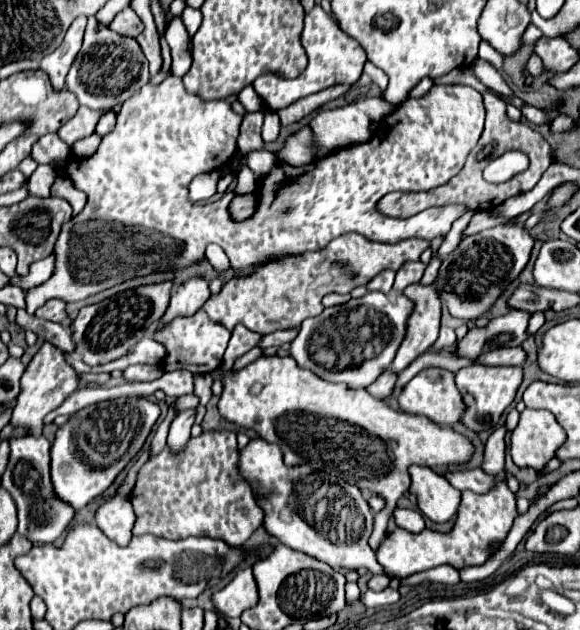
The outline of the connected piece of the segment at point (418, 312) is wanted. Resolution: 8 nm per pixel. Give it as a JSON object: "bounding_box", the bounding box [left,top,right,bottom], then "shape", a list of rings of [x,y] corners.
{"bounding_box":[393,283,441,371],"shape":[[[413,283],[405,287],[403,295],[413,299],[413,315],[409,315],[409,323],[405,329],[405,341],[397,349],[393,371],[403,371],[411,361],[415,361],[421,353],[431,349],[439,335],[441,321],[441,299],[437,295],[435,283],[421,285]]]}

